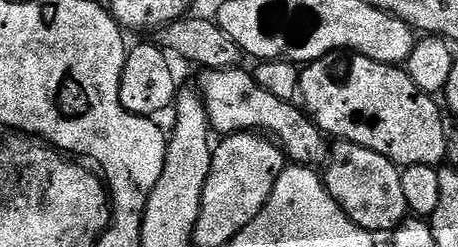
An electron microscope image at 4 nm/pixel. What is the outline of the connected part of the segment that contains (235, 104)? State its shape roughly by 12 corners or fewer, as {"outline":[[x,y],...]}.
{"outline":[[204,70],[197,90],[223,137],[266,133],[292,164],[326,164],[329,143],[250,70]]}

